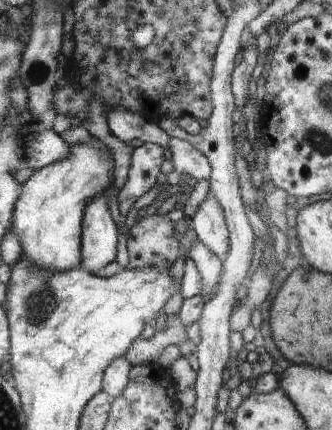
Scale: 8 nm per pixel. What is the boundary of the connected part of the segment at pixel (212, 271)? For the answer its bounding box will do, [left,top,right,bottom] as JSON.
[188,239,222,295]

